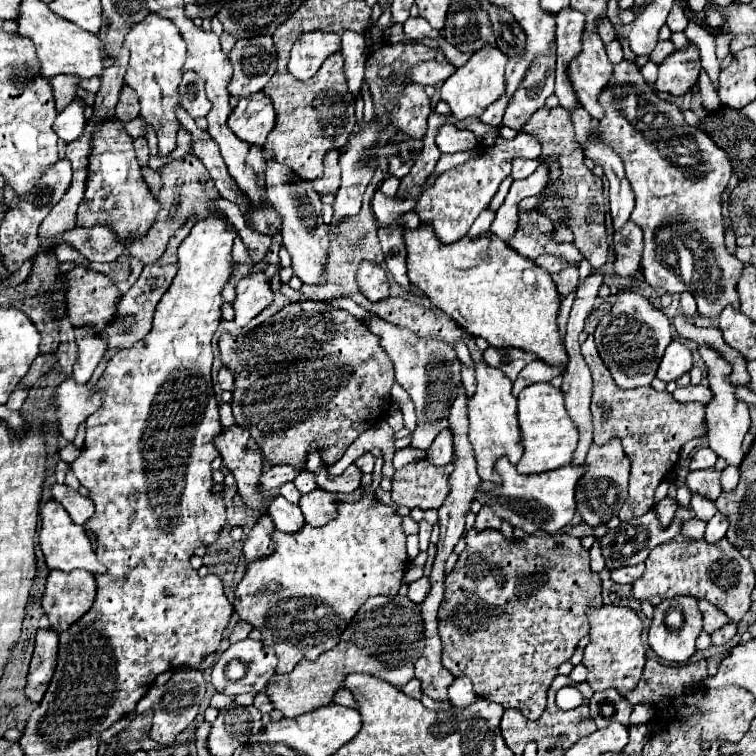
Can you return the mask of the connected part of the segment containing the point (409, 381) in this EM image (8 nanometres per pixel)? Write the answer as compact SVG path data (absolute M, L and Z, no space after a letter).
M373 315L365 323L375 335L381 337L381 347L387 351L387 355L393 359L395 365L395 381L411 395L415 403L417 427L409 435L409 439L413 447L425 451L437 437L437 433L447 429L447 407L453 403L455 391L461 383L459 375L461 363L455 355L455 349L441 339L419 339L413 331L391 325L377 315Z

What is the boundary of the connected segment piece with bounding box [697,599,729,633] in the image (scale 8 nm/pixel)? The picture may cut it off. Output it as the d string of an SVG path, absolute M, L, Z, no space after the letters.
M697 599L697 603L699 603L699 611L701 611L701 615L703 615L703 629L705 629L707 633L713 633L713 631L717 631L719 627L723 627L725 623L729 623L727 615L725 615L723 611L719 611L715 605L707 603L705 599Z

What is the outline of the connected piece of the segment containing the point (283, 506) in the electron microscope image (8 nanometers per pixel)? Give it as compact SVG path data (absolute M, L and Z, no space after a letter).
M277 495L267 505L267 515L273 519L275 527L283 533L295 533L303 527L303 513L297 505L289 503L285 497Z

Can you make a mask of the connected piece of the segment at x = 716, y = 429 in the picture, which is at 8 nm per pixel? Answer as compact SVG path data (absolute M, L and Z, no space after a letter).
M699 345L699 353L701 353L703 361L707 363L707 369L709 369L709 387L715 393L713 401L707 405L707 427L709 427L707 441L709 441L709 447L717 453L717 457L725 459L727 465L739 465L743 461L741 443L743 443L743 437L749 431L749 423L751 423L749 421L749 407L747 407L747 403L735 399L735 395L733 395L735 387L725 379L731 373L731 365L725 359L721 359L707 345Z

